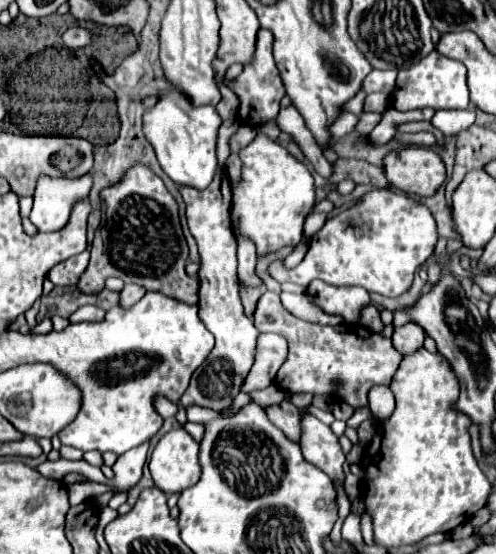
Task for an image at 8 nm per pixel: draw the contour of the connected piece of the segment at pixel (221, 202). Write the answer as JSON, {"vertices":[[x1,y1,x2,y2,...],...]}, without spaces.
{"vertices":[[234,118,224,120,218,132,216,152,220,156,220,172,216,172,216,180,204,190,194,192,194,188,180,188,180,194,186,202,186,218,192,236,198,242,202,266,198,272,200,278,200,318,206,328,216,336,216,346,210,352,210,358,196,370,192,376,192,384,180,398,180,404,186,406,204,406,216,412,222,412,232,406,234,396,240,394,240,388,254,364,256,356,256,340,260,332,256,330,254,322,244,314,240,296,238,296,238,276,236,276,236,236,232,232,230,222,230,208,232,208,232,188,228,184,224,162,230,154,230,138,236,134,238,124]]}

